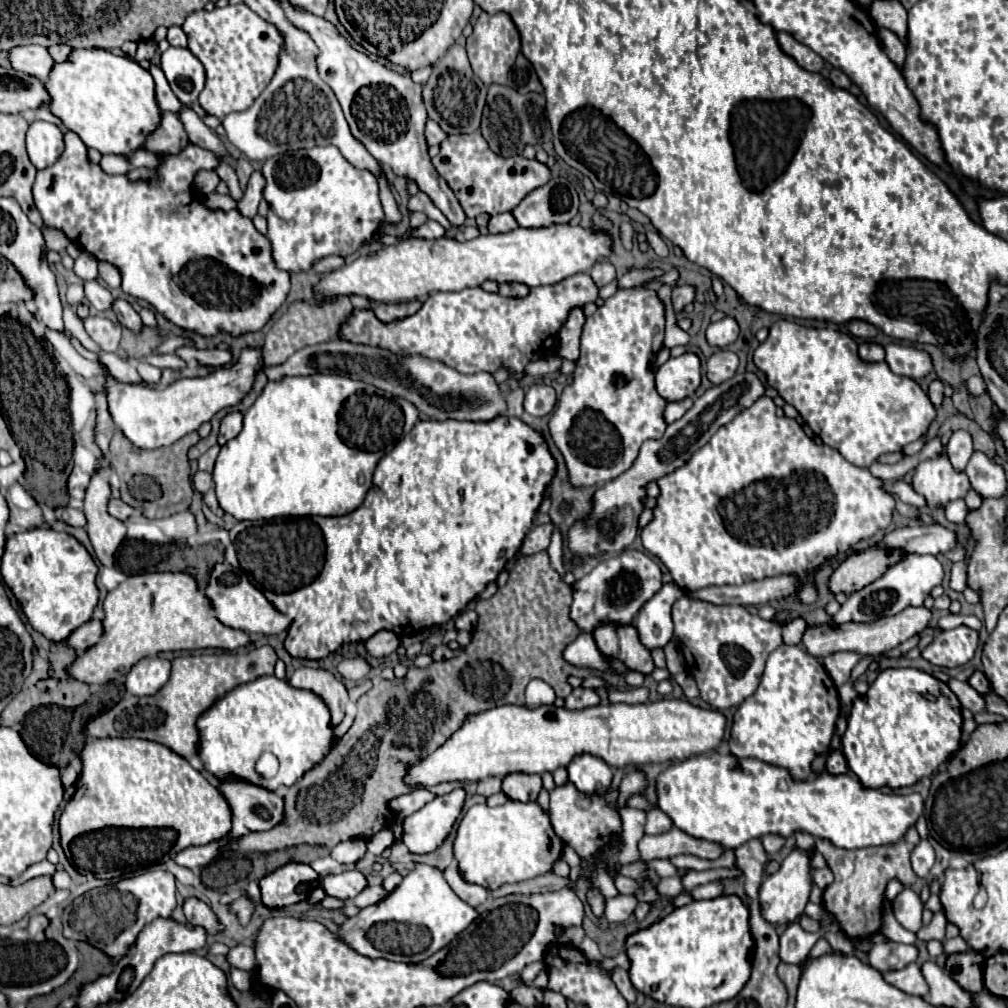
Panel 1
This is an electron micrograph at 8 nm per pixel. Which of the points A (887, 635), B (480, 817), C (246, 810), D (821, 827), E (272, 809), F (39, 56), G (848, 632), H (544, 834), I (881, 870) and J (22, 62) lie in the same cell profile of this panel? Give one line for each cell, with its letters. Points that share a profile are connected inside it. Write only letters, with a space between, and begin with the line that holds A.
A G
B H
C E
D
F J
I

